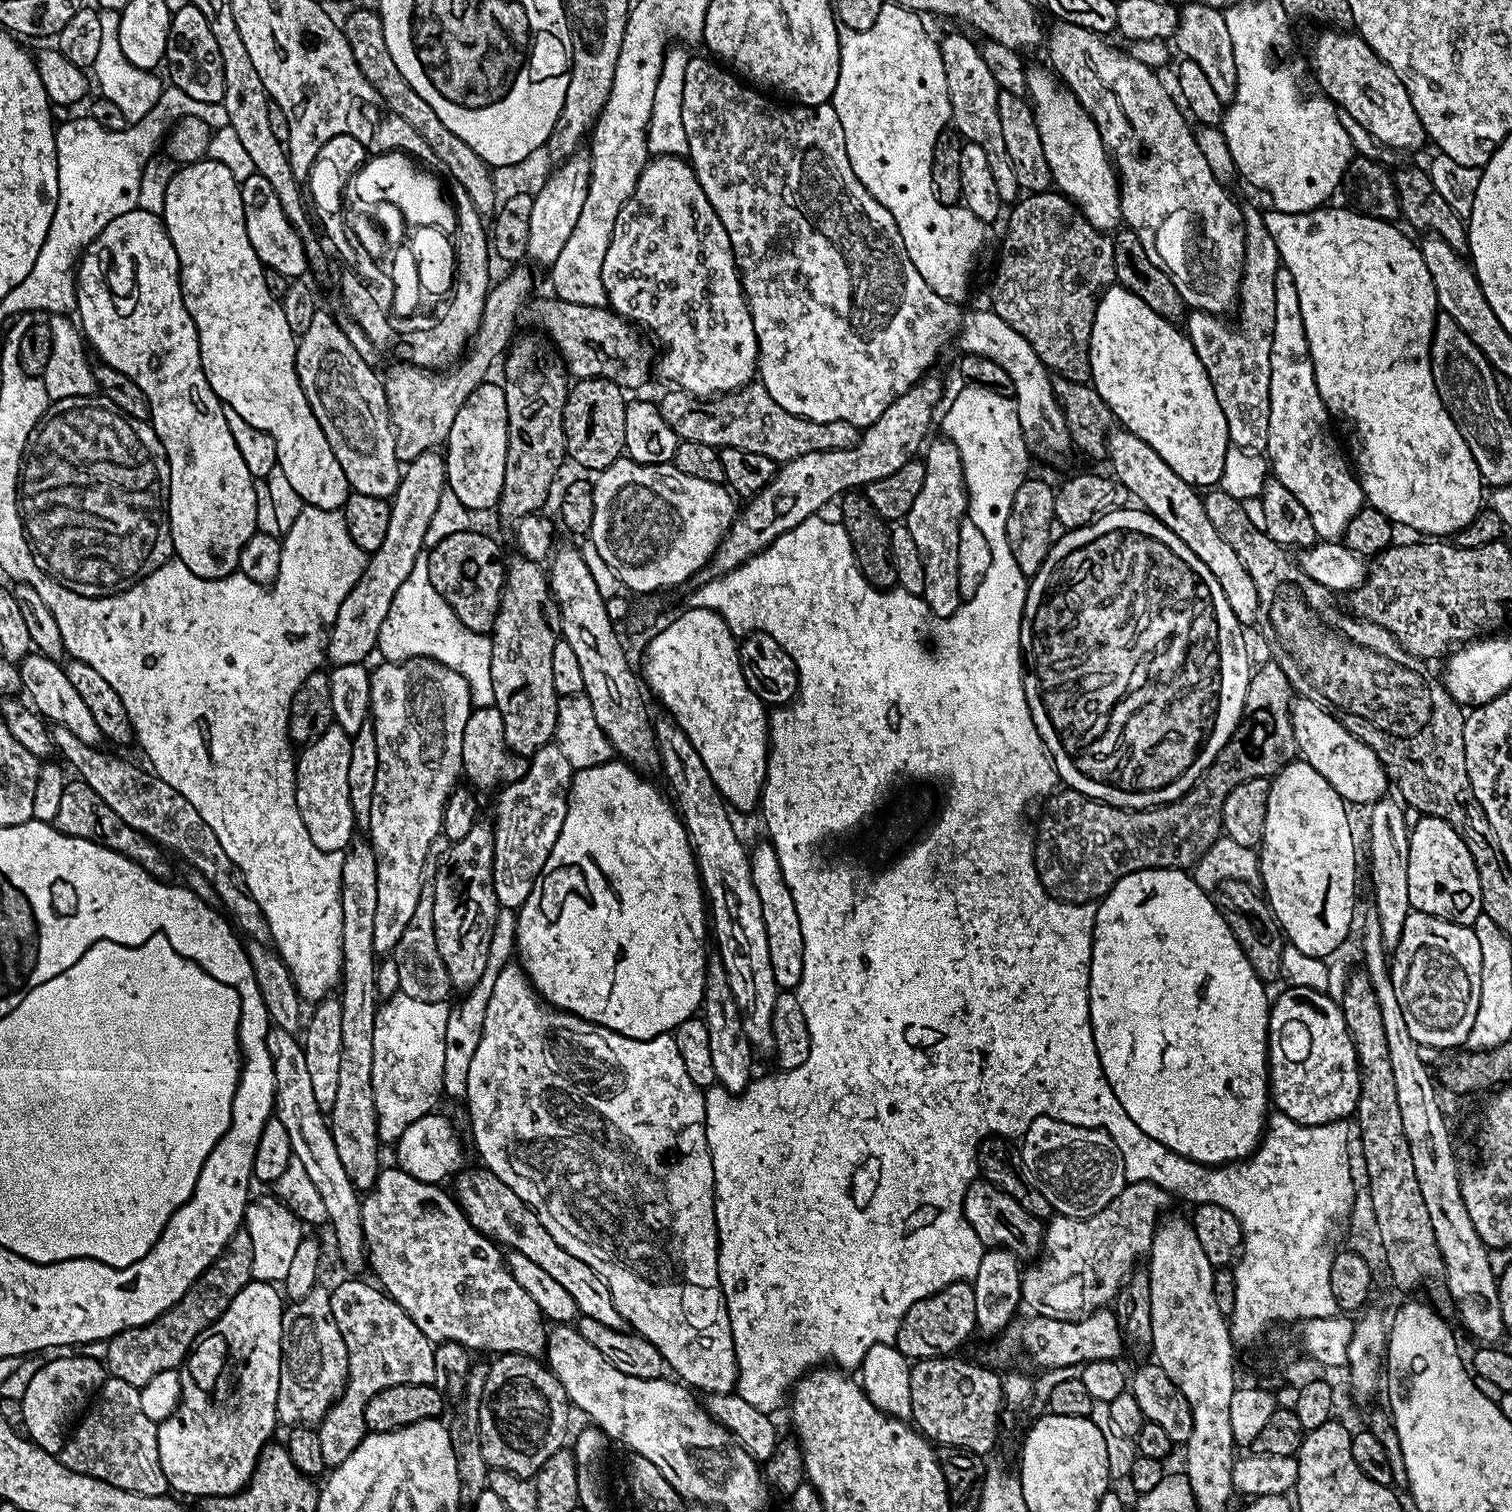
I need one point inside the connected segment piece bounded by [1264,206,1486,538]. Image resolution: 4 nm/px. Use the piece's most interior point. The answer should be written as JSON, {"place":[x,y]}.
{"place":[1368,303]}

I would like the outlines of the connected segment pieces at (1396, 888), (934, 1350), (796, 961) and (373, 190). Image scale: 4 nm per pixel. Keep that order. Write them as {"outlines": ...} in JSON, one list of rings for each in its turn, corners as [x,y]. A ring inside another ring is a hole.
{"outlines":[[[[1385,798],[1371,805],[1368,816],[1368,872],[1372,875],[1372,902],[1382,926],[1382,942],[1385,949],[1394,950],[1398,946],[1398,938],[1402,938],[1402,926],[1406,926],[1406,918],[1412,911],[1410,906],[1410,820],[1404,817],[1406,808],[1399,799]]],[[[955,1280],[950,1286],[938,1290],[934,1295],[922,1298],[906,1310],[900,1320],[900,1329],[894,1341],[910,1362],[929,1360],[935,1356],[959,1353],[960,1347],[976,1332],[974,1318],[974,1290],[971,1283]]],[[[764,842],[750,852],[752,861],[752,877],[758,890],[758,898],[762,902],[762,918],[766,922],[766,934],[770,942],[770,962],[774,970],[776,987],[780,990],[795,990],[802,978],[802,922],[798,922],[798,910],[794,906],[794,898],[782,878],[782,866],[778,854],[771,842]]],[[[390,151],[390,152],[378,152],[375,153],[374,157],[372,157],[356,174],[353,175],[352,178],[352,186],[354,182],[354,194],[355,196],[364,204],[368,204],[368,206],[375,206],[380,203],[388,203],[396,206],[397,210],[400,212],[401,216],[403,217],[405,223],[410,225],[411,227],[417,226],[430,226],[430,227],[438,227],[442,229],[445,233],[450,234],[455,231],[456,228],[456,209],[455,205],[449,202],[447,198],[445,189],[444,192],[439,184],[439,182],[428,172],[426,172],[422,168],[416,168],[417,161],[408,155],[408,153],[400,152],[400,151]]]]}

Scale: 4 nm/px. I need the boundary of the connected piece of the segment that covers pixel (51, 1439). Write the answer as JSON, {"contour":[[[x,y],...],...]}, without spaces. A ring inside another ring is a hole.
{"contour":[[[60,1354],[57,1360],[41,1363],[34,1378],[30,1378],[30,1386],[26,1386],[26,1394],[20,1399],[22,1418],[29,1430],[28,1439],[53,1454],[59,1454],[64,1449],[74,1425],[91,1405],[106,1379],[104,1360],[95,1360],[87,1354],[68,1355],[72,1354]]]}

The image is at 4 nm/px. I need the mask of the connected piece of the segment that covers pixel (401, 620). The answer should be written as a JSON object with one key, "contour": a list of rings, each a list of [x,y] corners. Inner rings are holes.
{"contour":[[[420,555],[414,562],[414,570],[410,570],[410,578],[398,586],[390,606],[390,619],[380,632],[378,652],[388,662],[421,659],[436,660],[442,666],[450,666],[450,670],[466,678],[472,691],[473,708],[491,708],[494,705],[494,682],[490,678],[492,637],[462,626],[458,614],[450,610],[442,594],[438,594],[430,582],[427,555]]]}

